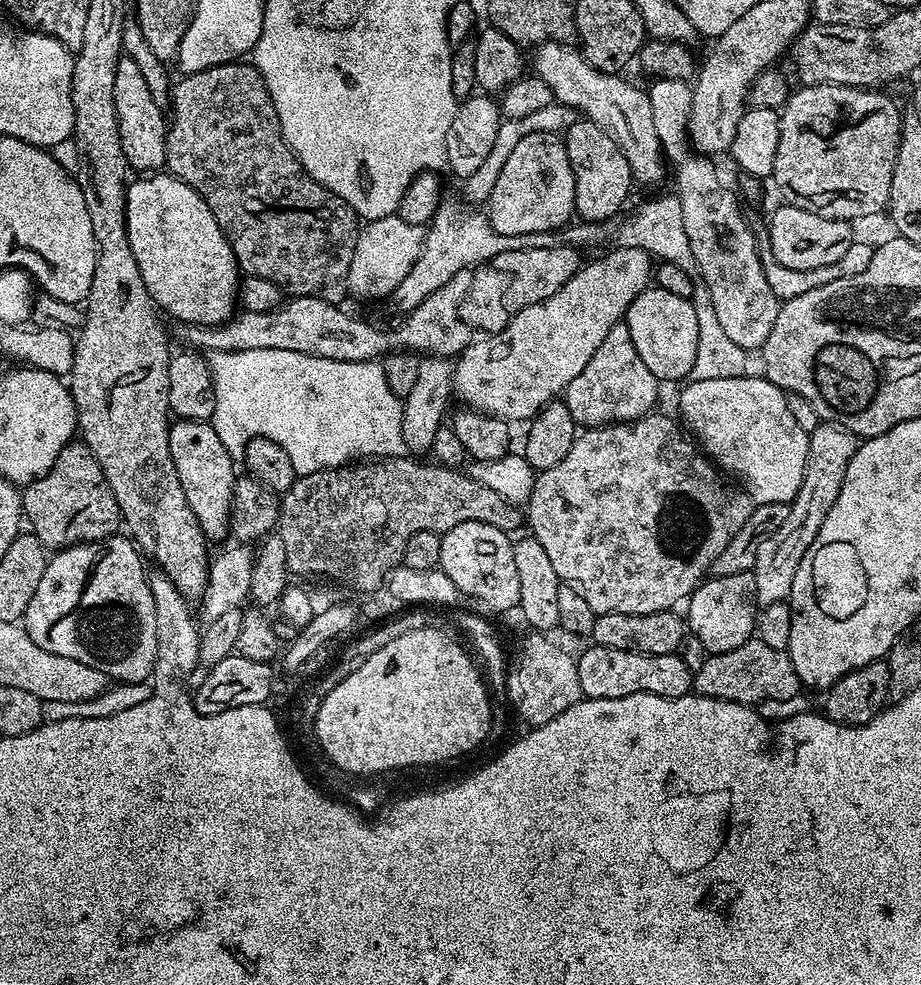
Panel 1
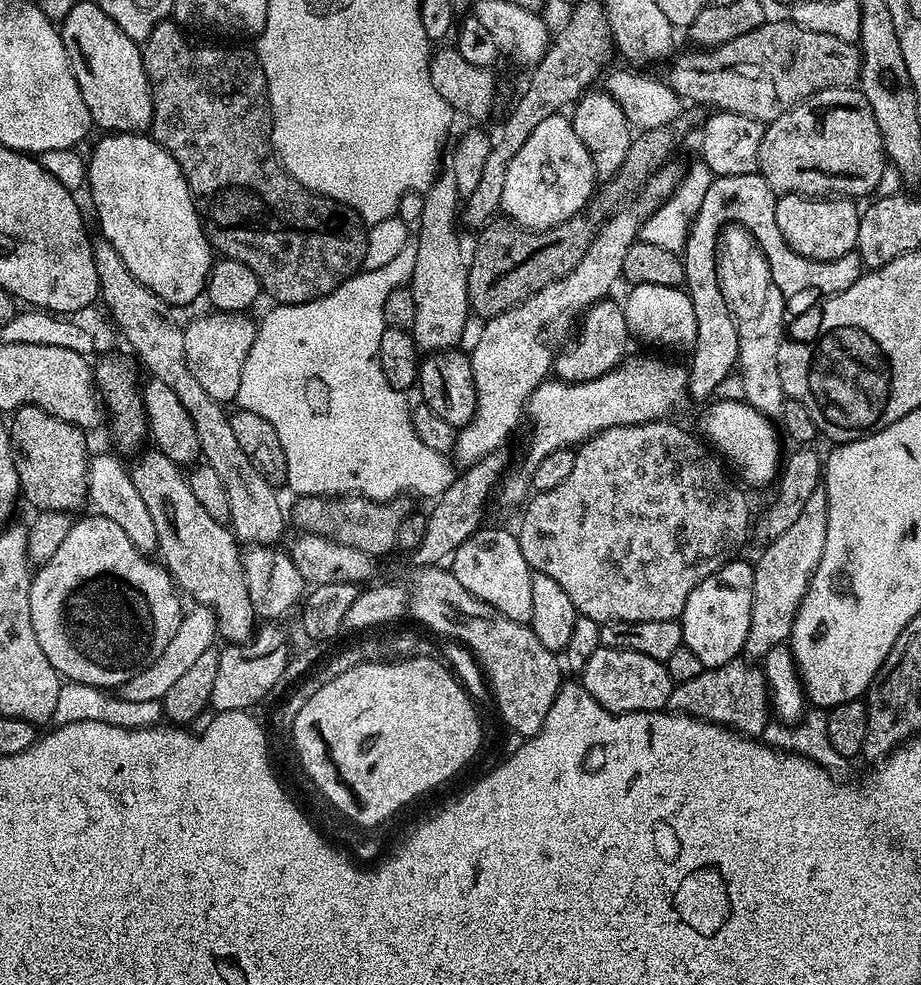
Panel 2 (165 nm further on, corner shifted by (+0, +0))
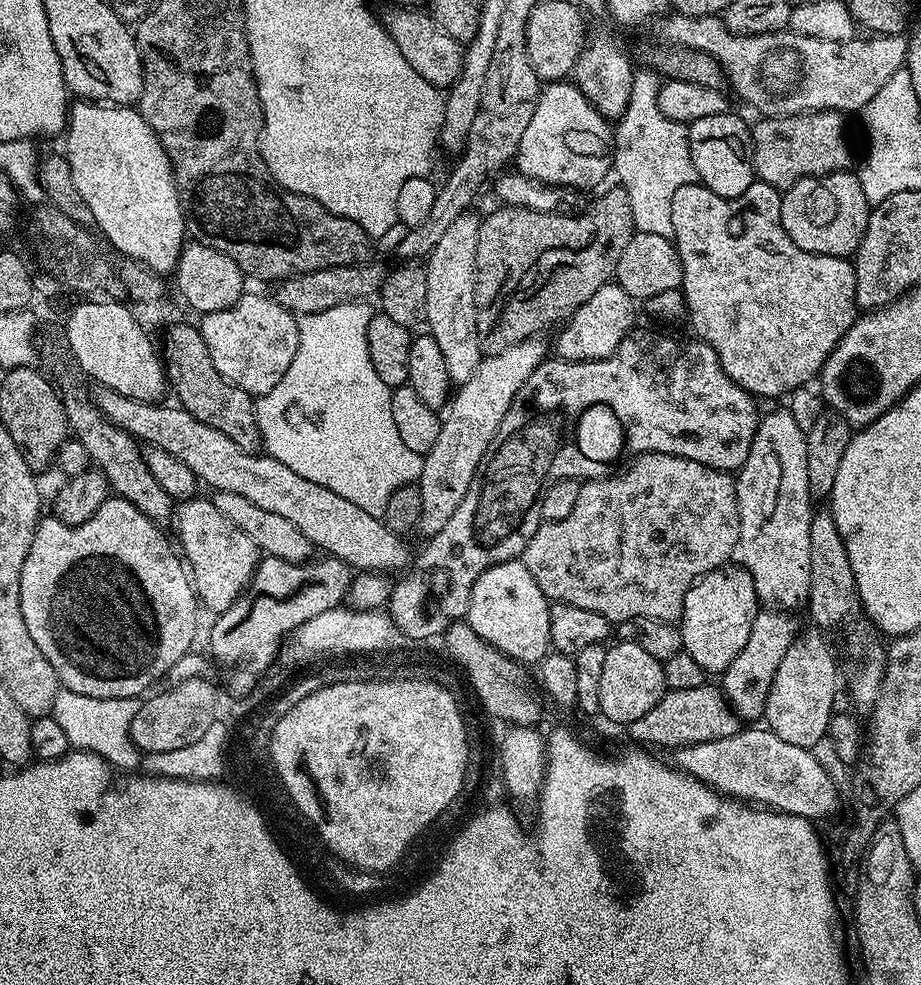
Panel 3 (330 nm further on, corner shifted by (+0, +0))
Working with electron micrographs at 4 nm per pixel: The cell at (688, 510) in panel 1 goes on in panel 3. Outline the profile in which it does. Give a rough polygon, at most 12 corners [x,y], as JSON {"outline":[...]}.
{"outline":[[642,452],[522,559],[550,602],[676,622],[735,557],[736,482]]}

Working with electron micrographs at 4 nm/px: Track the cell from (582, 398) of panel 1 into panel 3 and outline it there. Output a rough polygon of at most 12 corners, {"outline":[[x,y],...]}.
{"outline":[[609,282],[559,329],[555,355],[610,358],[637,327],[637,301]]}

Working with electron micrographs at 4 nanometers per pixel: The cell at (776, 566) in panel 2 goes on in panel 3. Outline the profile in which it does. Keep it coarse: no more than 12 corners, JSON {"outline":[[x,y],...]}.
{"outline":[[757,611],[750,638],[722,673],[728,705],[744,722],[764,715],[798,625]]}

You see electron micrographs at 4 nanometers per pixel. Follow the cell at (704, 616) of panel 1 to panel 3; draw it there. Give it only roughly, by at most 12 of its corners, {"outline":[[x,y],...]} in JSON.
{"outline":[[729,562],[697,580],[678,621],[704,673],[738,658],[758,601]]}

